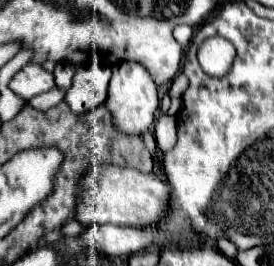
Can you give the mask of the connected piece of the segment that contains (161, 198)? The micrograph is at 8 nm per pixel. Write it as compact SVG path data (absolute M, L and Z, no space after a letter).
M93 164L89 176L83 178L81 202L77 206L77 220L81 224L115 224L115 226L129 226L129 228L153 228L157 226L167 214L171 190L169 184L141 172L133 172L129 168L113 168L103 164Z

